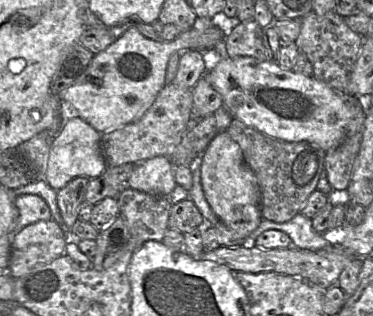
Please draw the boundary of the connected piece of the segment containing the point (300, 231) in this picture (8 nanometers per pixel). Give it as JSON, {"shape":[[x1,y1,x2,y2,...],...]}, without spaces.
{"shape":[[298,213,285,223,276,223,262,219,259,226,245,242,254,245,255,240,260,234,272,229,286,233,292,241,292,246,297,249,321,250,331,246,331,243,325,239,324,234,314,231,312,219,305,217,302,213]]}

